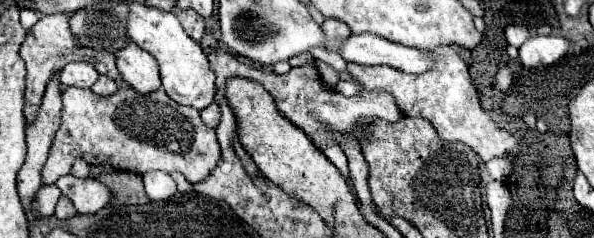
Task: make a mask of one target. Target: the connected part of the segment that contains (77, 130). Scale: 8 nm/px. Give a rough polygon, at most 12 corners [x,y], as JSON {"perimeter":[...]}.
{"perimeter":[[68,87],[44,185],[78,153],[192,185],[220,159],[200,111],[162,89]]}

